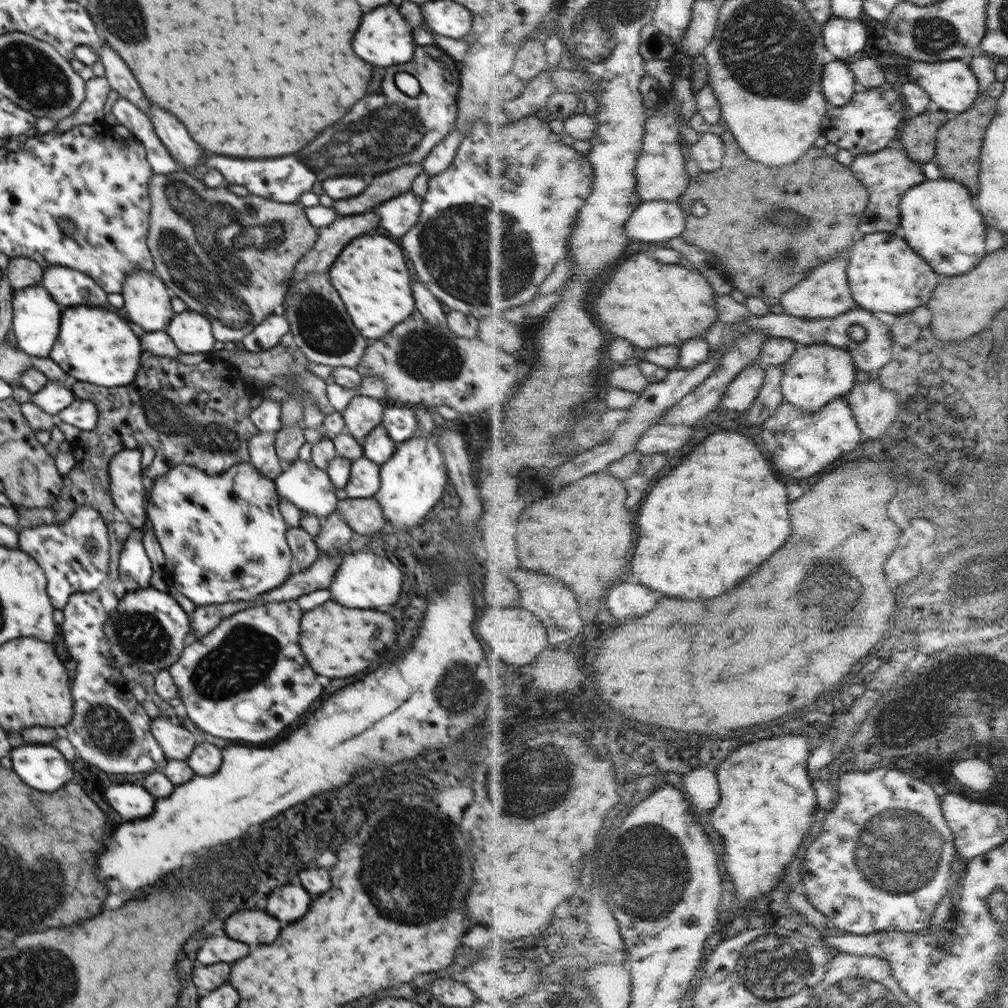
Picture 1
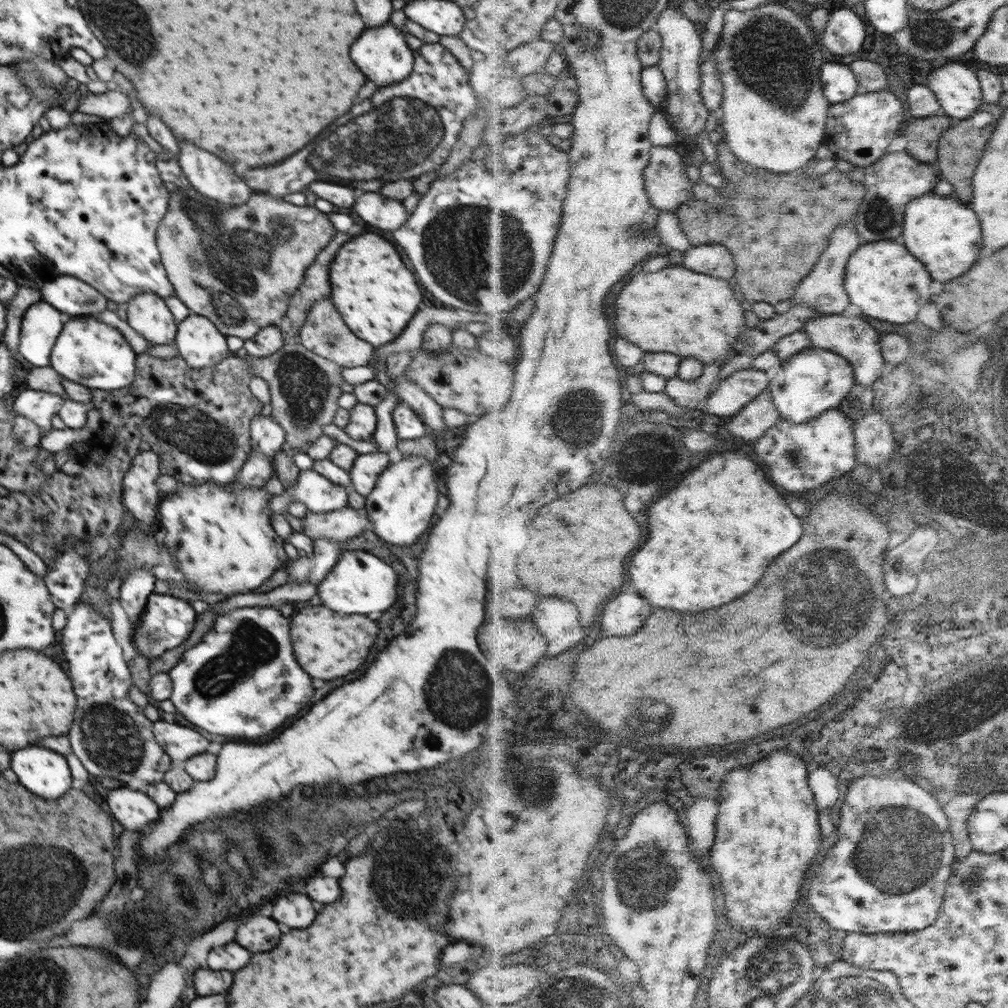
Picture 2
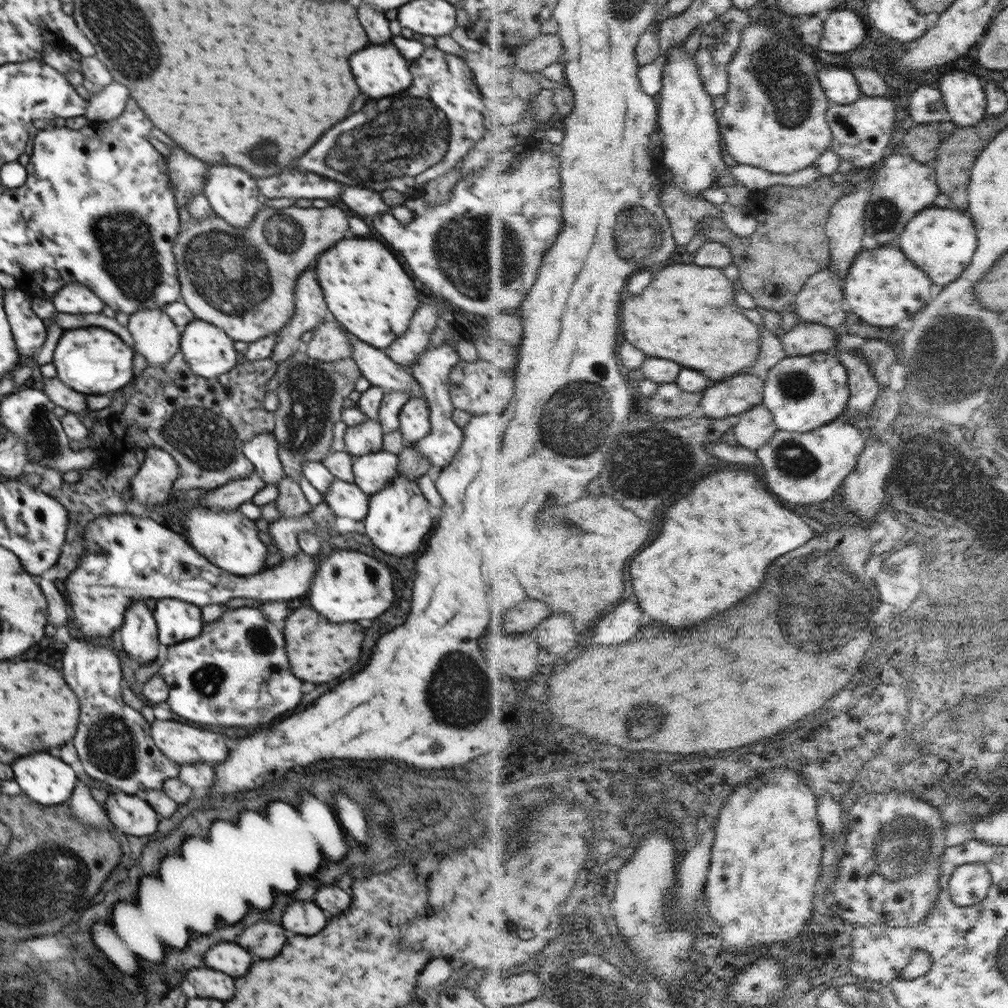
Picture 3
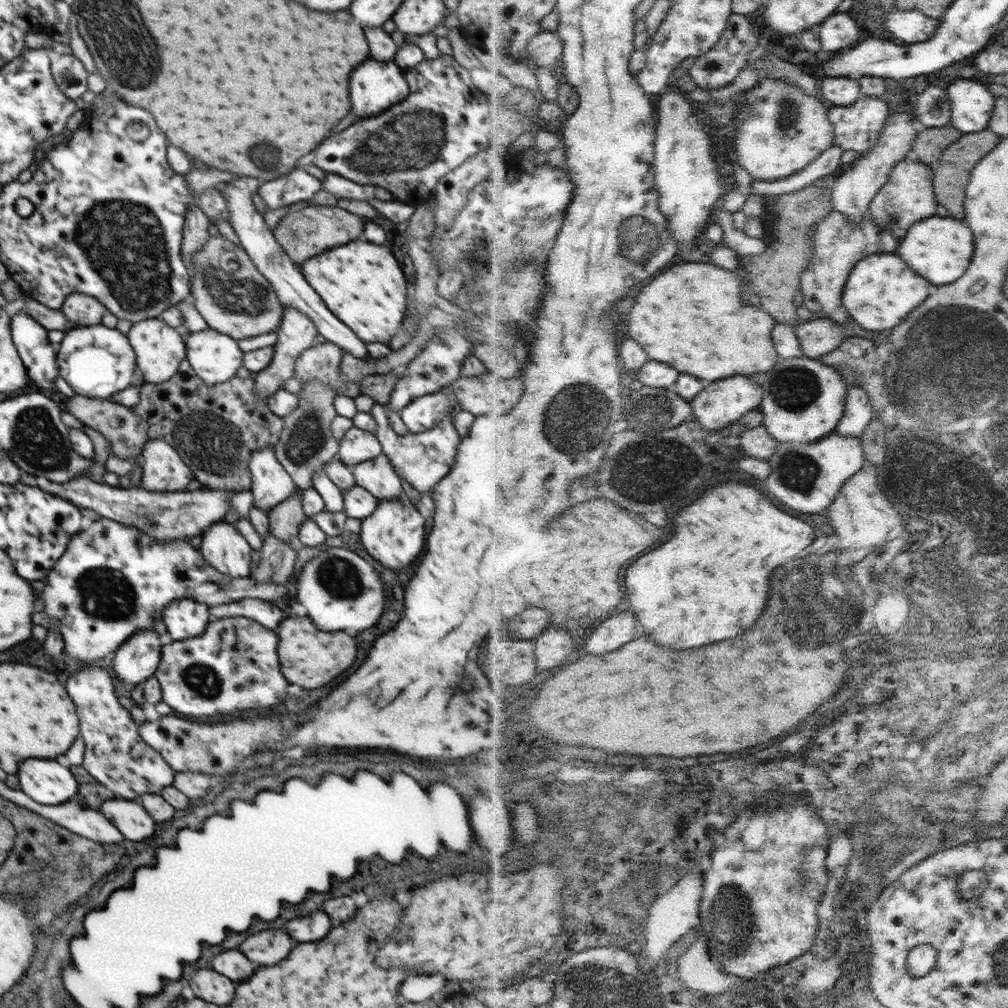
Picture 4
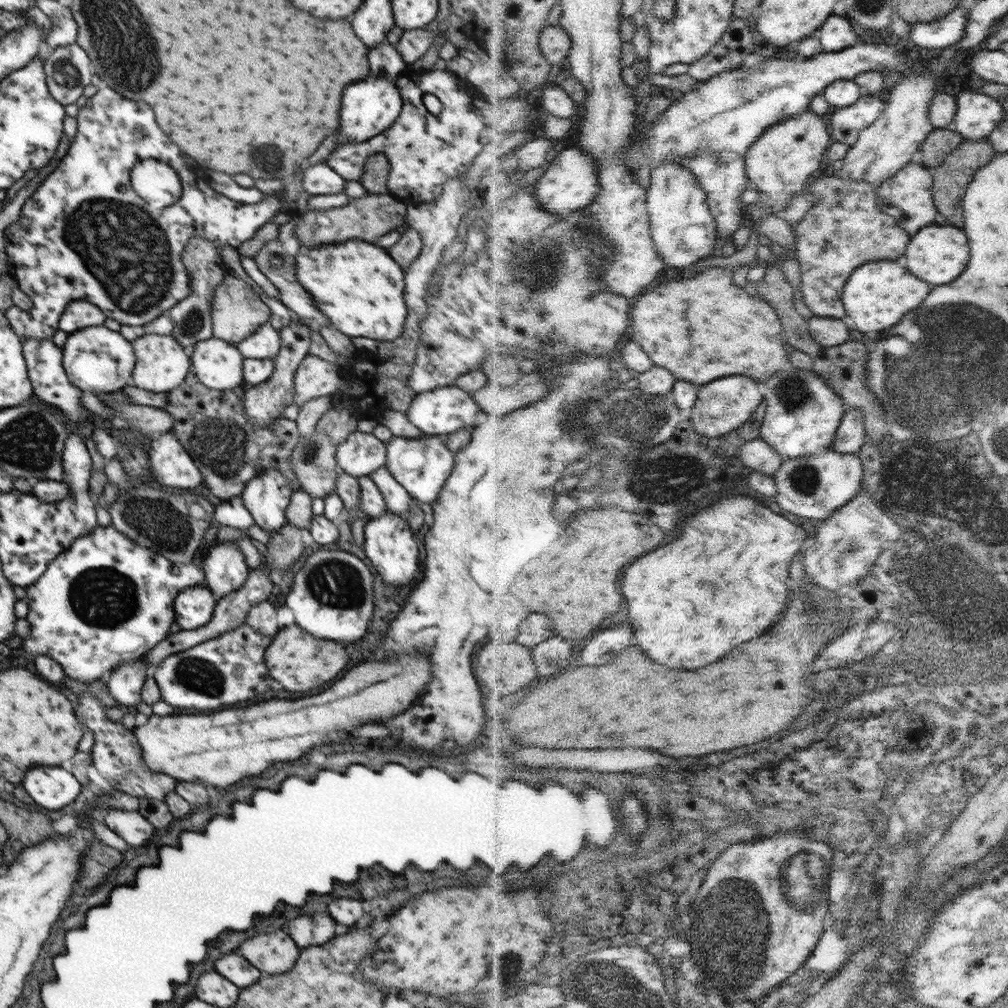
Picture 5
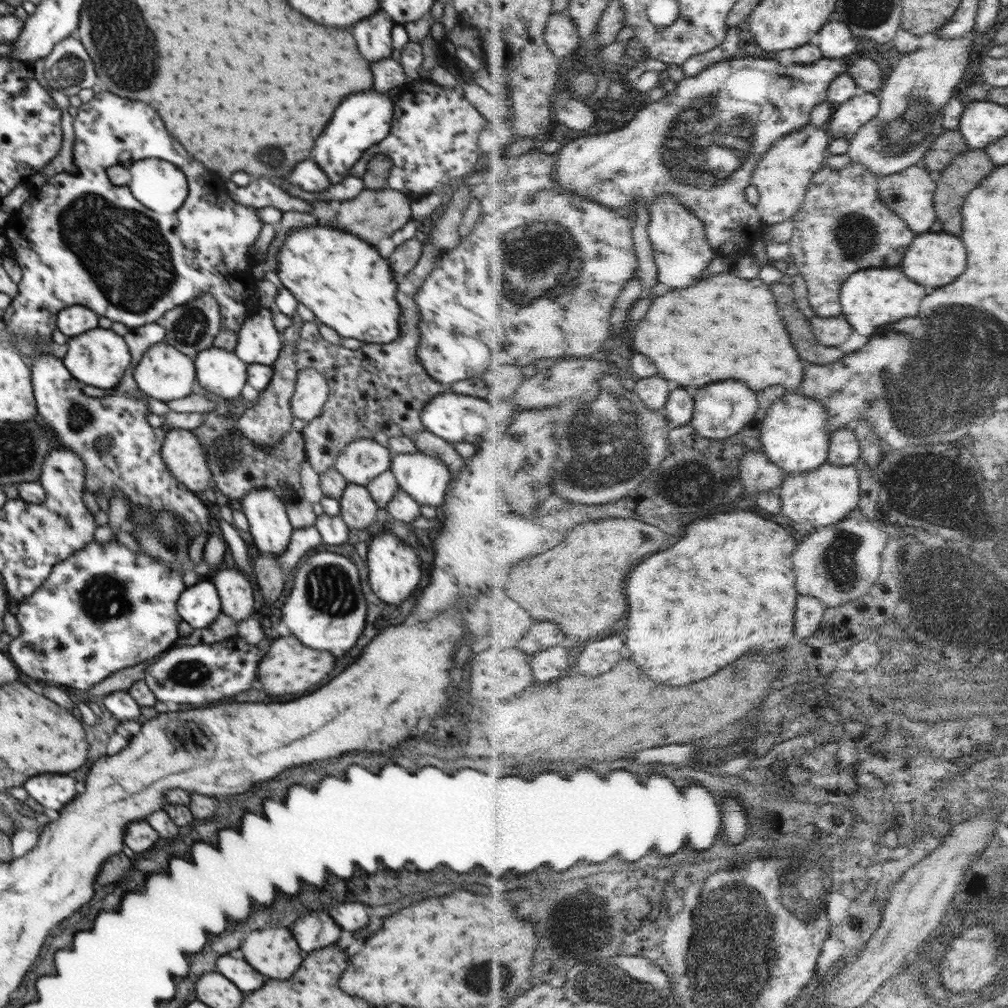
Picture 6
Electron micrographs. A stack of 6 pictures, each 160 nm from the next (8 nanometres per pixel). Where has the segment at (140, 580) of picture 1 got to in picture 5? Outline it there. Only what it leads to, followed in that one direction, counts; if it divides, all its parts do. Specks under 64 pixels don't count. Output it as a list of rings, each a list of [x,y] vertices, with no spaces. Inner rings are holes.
[[[145,656],[133,658],[131,662],[125,662],[115,668],[108,680],[108,690],[111,698],[117,705],[136,706],[141,701],[141,688],[148,674]]]

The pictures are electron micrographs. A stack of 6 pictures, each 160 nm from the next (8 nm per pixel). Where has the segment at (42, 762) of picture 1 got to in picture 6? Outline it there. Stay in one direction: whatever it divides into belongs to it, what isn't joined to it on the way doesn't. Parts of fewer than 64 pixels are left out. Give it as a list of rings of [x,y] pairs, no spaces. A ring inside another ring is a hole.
[[[40,774],[27,780],[24,788],[42,806],[57,811],[76,797],[76,780],[62,774]]]

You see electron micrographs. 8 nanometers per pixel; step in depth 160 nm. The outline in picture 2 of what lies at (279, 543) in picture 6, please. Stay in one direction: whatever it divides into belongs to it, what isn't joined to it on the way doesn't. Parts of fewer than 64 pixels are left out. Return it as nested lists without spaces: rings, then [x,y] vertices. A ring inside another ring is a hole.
[[[257,415],[250,425],[251,450],[274,460],[274,455],[285,448],[284,429],[271,417]]]

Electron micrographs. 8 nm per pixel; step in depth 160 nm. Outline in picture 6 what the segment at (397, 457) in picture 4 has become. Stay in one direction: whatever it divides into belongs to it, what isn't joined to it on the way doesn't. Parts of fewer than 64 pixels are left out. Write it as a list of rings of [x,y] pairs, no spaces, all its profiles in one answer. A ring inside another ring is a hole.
[[[416,453],[391,456],[391,468],[402,491],[422,506],[441,506],[452,480],[448,467],[440,459]]]

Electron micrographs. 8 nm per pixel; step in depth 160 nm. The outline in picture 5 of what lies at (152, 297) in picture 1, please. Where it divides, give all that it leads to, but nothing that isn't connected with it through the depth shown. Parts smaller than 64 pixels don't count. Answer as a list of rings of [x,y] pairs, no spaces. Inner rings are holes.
[[[146,332],[134,340],[136,364],[132,371],[133,385],[148,392],[166,393],[178,389],[192,369],[190,352],[186,350],[171,334],[154,334]]]

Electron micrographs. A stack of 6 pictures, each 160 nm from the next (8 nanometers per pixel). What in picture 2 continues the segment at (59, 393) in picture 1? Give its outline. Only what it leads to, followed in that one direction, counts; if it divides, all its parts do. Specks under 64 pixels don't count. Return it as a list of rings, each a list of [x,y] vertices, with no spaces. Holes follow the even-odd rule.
[[[22,387],[11,405],[15,414],[21,414],[39,426],[41,434],[48,434],[52,429],[52,416],[58,414],[64,398],[59,394],[50,394],[41,390]]]

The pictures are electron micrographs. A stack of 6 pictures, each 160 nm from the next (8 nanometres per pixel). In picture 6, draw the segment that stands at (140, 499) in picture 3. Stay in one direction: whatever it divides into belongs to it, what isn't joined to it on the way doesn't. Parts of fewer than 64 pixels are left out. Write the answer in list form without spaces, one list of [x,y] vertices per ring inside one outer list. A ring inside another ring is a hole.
[[[172,429],[166,432],[161,454],[166,468],[188,490],[200,495],[214,489],[206,462],[206,449],[191,430]]]

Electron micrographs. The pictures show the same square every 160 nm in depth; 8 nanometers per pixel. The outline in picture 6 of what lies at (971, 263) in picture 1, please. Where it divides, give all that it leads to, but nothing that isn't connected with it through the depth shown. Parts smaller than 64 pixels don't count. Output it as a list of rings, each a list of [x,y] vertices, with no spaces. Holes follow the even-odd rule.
[[[944,230],[917,235],[917,240],[909,248],[905,258],[906,274],[914,278],[914,282],[922,282],[924,286],[932,286],[932,288],[946,286],[964,273],[964,268],[966,268],[964,246],[960,237]]]

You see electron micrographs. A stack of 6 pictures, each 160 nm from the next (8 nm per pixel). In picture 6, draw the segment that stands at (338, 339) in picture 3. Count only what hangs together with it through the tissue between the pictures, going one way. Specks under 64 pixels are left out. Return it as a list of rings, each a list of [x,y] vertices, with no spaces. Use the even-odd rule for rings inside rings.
[[[313,367],[297,372],[295,389],[290,399],[293,418],[306,423],[320,417],[325,402],[329,400],[329,382]]]

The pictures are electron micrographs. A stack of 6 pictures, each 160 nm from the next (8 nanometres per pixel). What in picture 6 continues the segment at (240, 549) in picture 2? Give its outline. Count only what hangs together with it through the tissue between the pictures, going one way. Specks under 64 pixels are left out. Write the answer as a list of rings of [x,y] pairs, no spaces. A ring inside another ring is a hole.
[[[229,561],[211,573],[211,582],[220,594],[221,612],[231,616],[235,622],[246,620],[254,611],[254,581],[246,573],[231,566]]]

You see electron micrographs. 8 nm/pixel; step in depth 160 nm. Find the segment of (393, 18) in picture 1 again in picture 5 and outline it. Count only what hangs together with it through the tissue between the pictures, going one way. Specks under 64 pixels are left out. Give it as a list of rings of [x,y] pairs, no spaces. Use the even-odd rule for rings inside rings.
[[[372,75],[372,78],[362,80],[358,84],[350,84],[344,90],[342,110],[340,110],[340,140],[338,140],[338,144],[366,142],[373,136],[382,134],[394,124],[404,104],[395,82],[394,78]]]

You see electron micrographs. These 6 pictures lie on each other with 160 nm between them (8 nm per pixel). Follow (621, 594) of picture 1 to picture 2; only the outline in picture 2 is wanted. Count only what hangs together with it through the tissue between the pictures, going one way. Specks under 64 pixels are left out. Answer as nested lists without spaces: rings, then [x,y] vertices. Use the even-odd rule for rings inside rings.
[[[624,592],[608,604],[604,628],[612,636],[634,636],[640,628],[644,628],[646,620],[652,616],[650,600],[642,598],[636,592]]]

